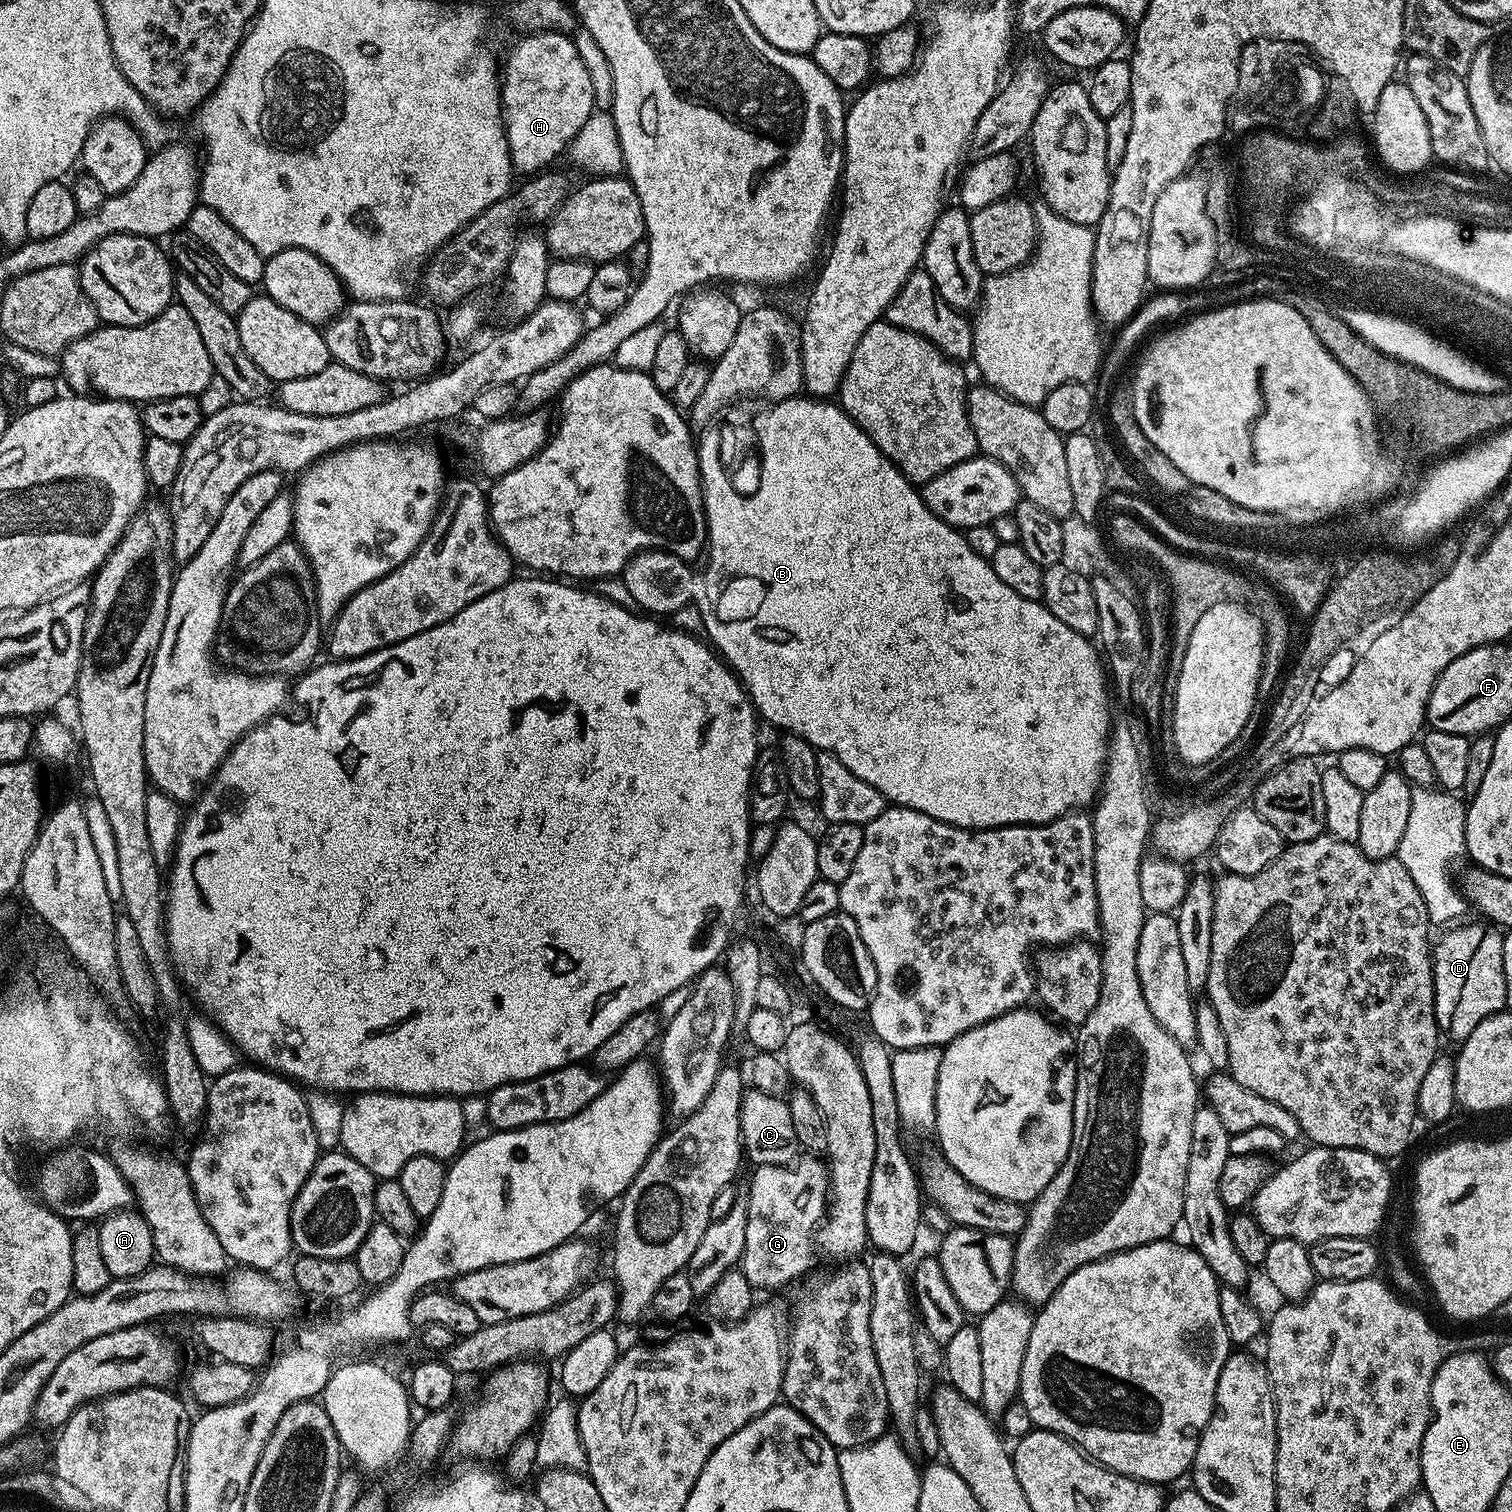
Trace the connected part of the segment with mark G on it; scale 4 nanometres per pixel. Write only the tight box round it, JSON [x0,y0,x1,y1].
[740,1154,830,1290]

